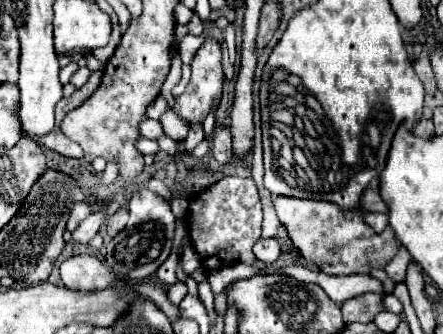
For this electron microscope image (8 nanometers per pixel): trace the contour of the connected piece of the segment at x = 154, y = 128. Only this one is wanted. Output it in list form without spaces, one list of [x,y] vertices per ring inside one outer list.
[[[155,119],[143,121],[143,123],[139,125],[139,131],[141,131],[143,137],[149,137],[149,139],[157,139],[159,135],[163,135],[163,127],[161,127],[161,123],[155,121]]]

